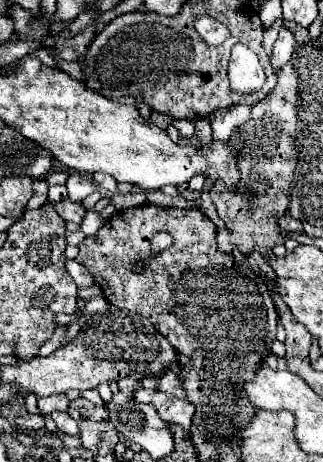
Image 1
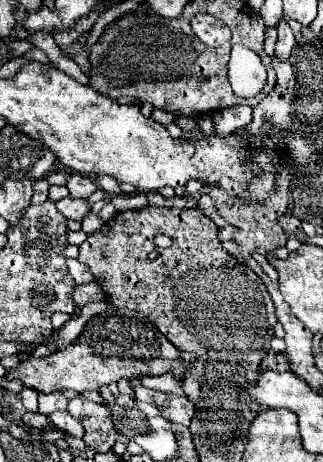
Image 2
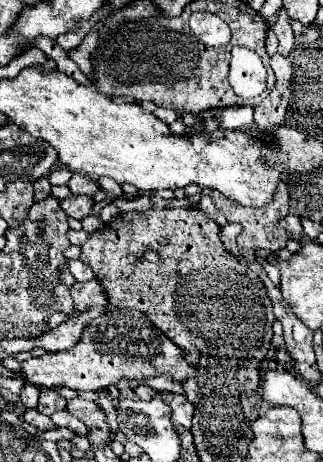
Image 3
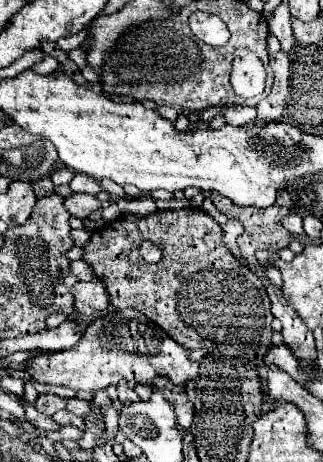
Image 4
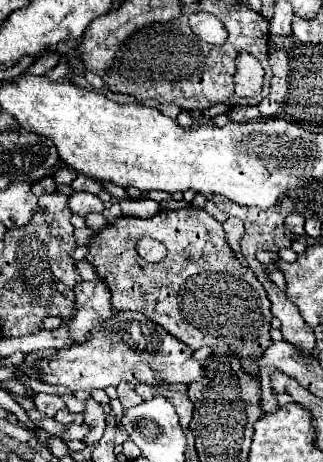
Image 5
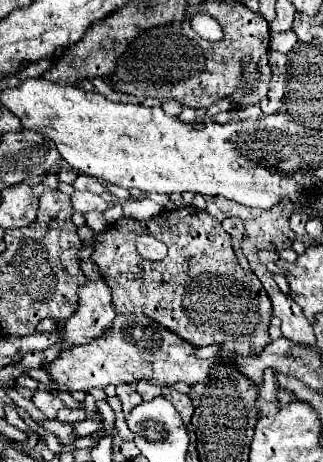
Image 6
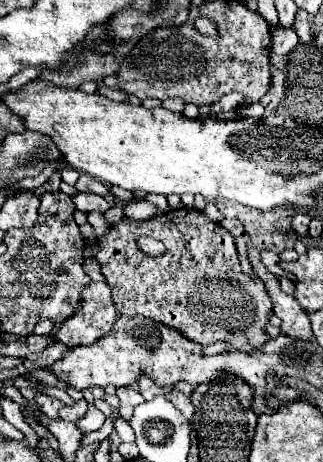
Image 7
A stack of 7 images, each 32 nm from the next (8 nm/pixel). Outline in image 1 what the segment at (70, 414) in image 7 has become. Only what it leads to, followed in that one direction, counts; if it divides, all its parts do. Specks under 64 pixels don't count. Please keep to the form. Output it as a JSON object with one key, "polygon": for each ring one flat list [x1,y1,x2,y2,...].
{"polygon":[[52,412,50,416,52,416,52,420,54,420,54,424,56,424,60,432,70,436,79,435,79,426,76,424,76,420,74,420,68,412]]}

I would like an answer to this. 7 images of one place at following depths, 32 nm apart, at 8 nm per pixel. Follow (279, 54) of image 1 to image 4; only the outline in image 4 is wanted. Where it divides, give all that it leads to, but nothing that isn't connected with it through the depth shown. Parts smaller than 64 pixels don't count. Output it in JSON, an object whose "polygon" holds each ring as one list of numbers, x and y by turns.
{"polygon":[[280,2,280,4,276,6,276,10,274,10,272,20,268,22,268,24,270,24,270,32,280,40,282,50,286,50,286,52,288,52,288,50,292,48,292,44,294,44,292,28,290,28,290,20,292,20,292,16,290,16,290,8,288,8,288,4]]}

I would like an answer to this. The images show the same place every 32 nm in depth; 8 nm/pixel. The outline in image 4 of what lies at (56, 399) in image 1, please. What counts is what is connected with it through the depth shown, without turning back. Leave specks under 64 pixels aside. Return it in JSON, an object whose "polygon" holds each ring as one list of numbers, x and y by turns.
{"polygon":[[40,394,38,400,36,400,36,408,38,408,38,412,42,412,46,416,52,416,54,412,66,408,66,400,56,396,56,394]]}

